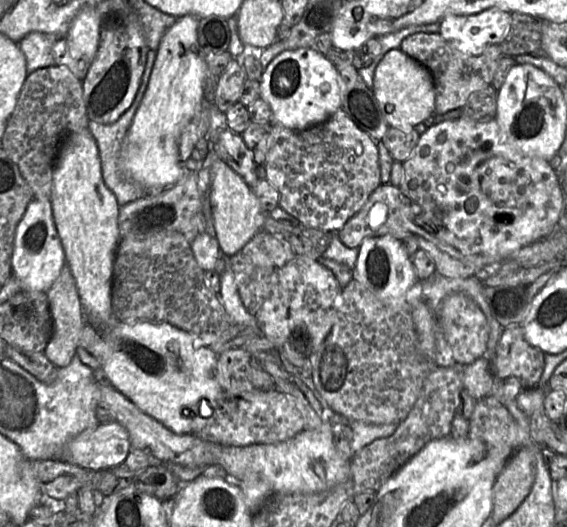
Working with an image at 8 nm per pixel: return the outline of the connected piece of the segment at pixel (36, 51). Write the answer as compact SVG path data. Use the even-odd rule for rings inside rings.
M35 31L27 34L24 38L22 38L18 42L18 47L20 48L21 52L24 54L26 59L27 74L39 68L45 68L55 65L52 47L55 41L58 40L59 38L64 37L58 37L54 34Z

